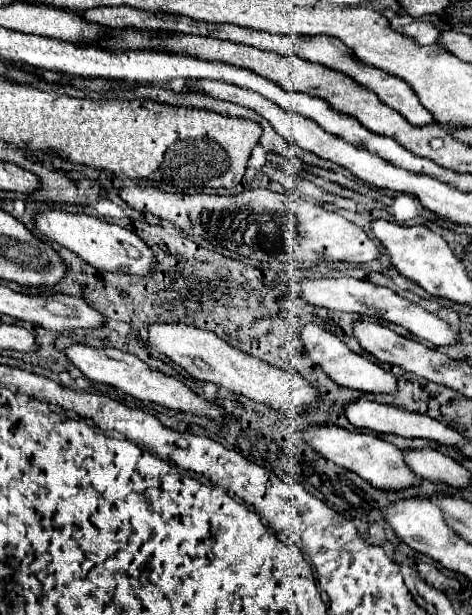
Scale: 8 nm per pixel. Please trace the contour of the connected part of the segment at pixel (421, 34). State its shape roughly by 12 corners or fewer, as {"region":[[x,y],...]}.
{"region":[[413,21],[399,33],[417,45],[435,43],[441,31],[433,23]]}

